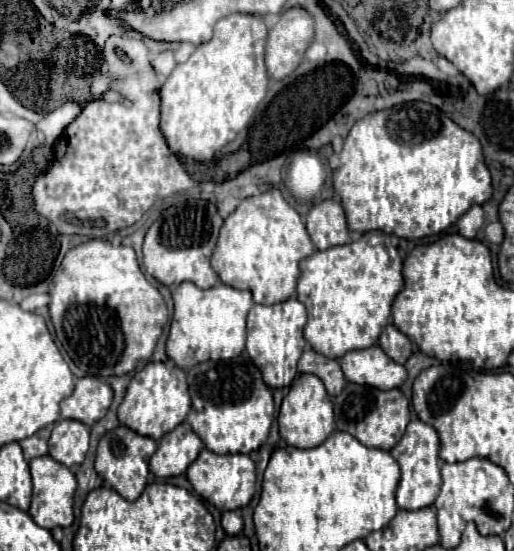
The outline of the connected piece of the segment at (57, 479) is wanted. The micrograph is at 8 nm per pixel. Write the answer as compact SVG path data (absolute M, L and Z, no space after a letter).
M51 455L35 457L29 465L31 465L31 477L33 477L33 501L31 501L29 515L35 519L35 523L47 529L69 527L73 523L73 499L77 489L75 475L71 473L69 467L51 459Z

